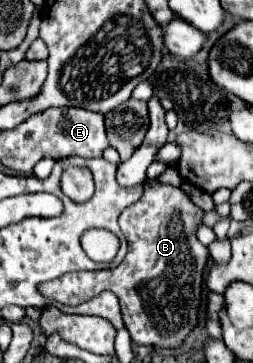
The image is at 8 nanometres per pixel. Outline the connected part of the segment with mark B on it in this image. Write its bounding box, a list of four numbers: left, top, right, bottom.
[40,179,208,347]

